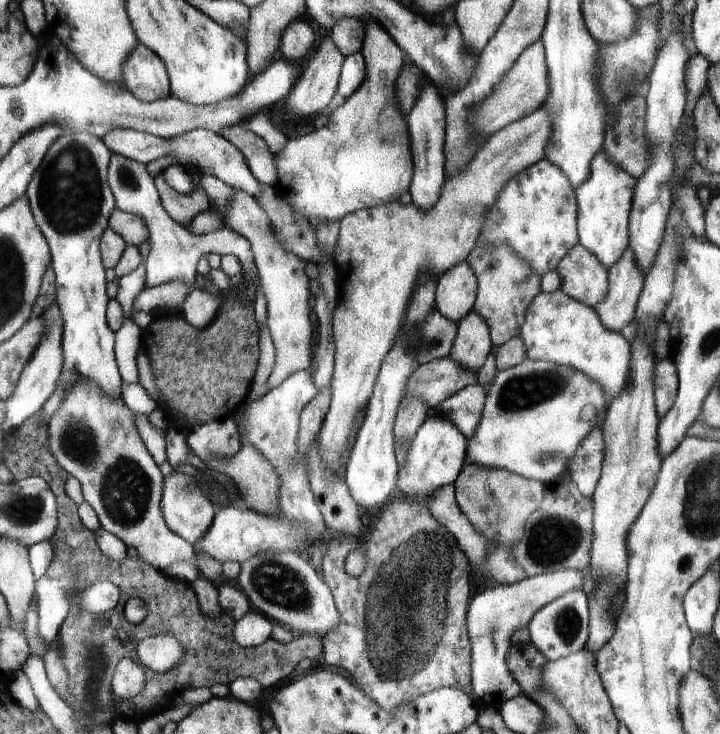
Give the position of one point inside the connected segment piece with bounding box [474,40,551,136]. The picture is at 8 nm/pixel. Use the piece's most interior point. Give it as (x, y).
(526, 87)

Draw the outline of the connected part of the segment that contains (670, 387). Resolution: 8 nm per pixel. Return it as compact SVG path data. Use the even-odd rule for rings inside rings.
M672 359L657 360L655 367L655 402L660 417L669 414L676 402L680 375Z

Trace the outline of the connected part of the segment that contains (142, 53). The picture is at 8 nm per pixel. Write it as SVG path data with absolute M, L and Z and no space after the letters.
M140 42L125 64L125 85L145 101L165 99L171 88L165 64L157 52Z

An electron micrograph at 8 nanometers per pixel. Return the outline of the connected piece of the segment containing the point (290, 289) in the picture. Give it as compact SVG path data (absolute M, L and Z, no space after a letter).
M236 191L232 202L230 203L225 218L227 226L225 228L232 229L241 234L250 243L253 252L253 264L258 270L258 278L261 283L260 288L265 294L267 304L266 324L271 334L275 346L275 365L273 372L267 382L269 390L282 384L291 374L296 371L308 369L312 360L310 354L310 344L312 344L312 323L310 323L310 306L308 305L308 297L310 296L309 283L310 279L306 275L306 263L304 259L297 257L293 252L287 251L280 242L275 239L272 223L269 221L268 215L261 209L257 200L249 194L242 191Z

